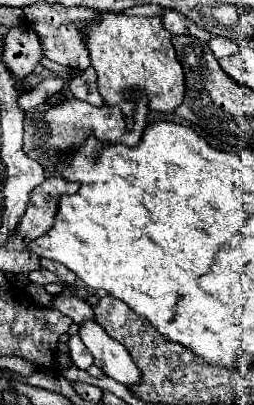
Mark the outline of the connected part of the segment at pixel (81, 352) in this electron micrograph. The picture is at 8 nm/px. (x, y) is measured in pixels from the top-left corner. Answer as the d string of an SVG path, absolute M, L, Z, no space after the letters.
M73 335L69 339L69 351L71 351L71 361L79 367L79 369L87 369L93 365L93 355L87 351L87 347L83 345L83 341L79 339L79 335Z

